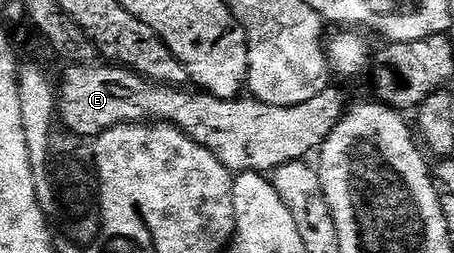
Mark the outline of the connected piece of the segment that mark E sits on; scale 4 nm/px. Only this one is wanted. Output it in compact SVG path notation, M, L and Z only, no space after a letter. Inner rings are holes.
M71 64L66 68L63 79L57 82L57 118L62 129L70 130L72 134L84 140L94 140L109 128L129 124L130 122L167 122L178 128L185 136L192 138L201 148L213 152L217 160L232 175L261 174L274 172L279 166L290 162L298 162L314 155L323 145L323 141L337 128L343 119L349 102L343 99L343 94L335 88L329 88L313 100L305 100L305 104L296 106L274 106L258 102L250 96L237 98L214 98L206 92L196 92L194 89L178 86L163 86L159 82L150 82L141 77L136 70L128 70L118 64Z

